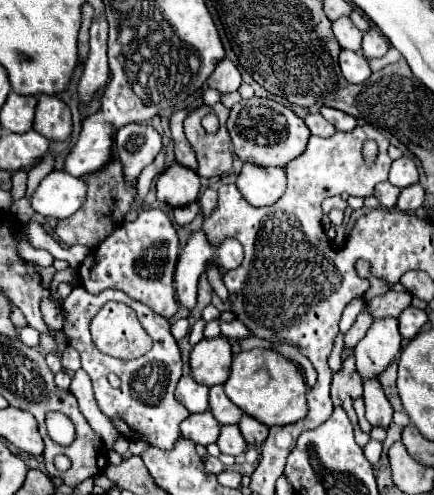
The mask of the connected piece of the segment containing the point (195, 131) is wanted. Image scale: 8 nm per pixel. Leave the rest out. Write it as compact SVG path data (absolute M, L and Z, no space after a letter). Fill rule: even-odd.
M218 102L214 107L200 107L184 119L184 133L198 157L196 173L200 177L220 177L232 167L232 141L224 125L229 113L230 110ZM206 113L214 113L218 117L220 127L216 133L208 133L202 127L200 121Z

